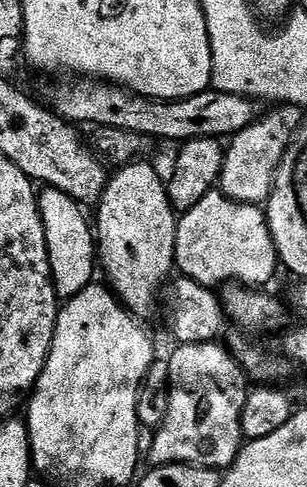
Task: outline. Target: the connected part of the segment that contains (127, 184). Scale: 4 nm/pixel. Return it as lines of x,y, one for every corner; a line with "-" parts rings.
148,161
129,163
117,171
120,172
109,178
102,193
96,219
94,215
98,263
104,266
116,298
133,315
145,317
155,309
159,299
161,302
162,292
174,271
178,215
168,200
165,180
162,175
160,179

